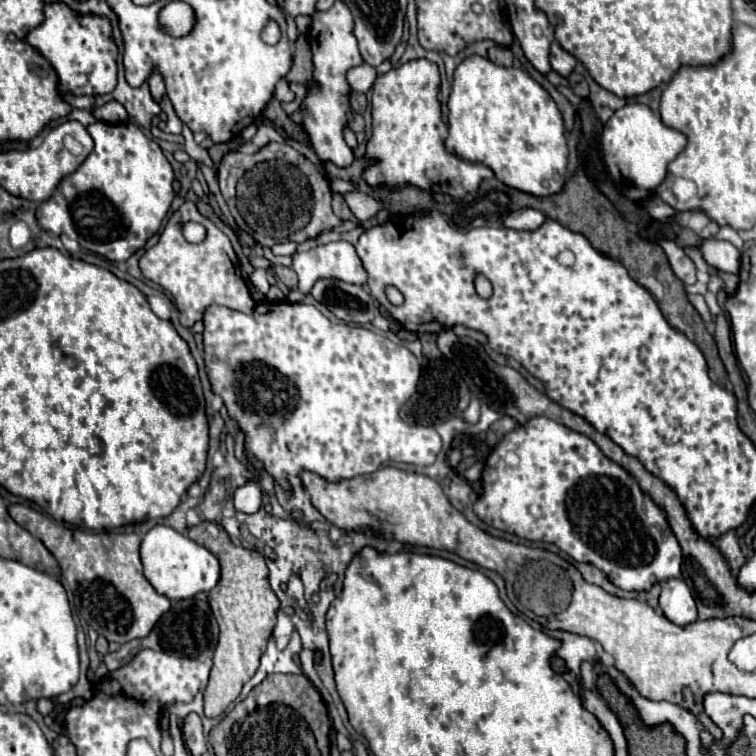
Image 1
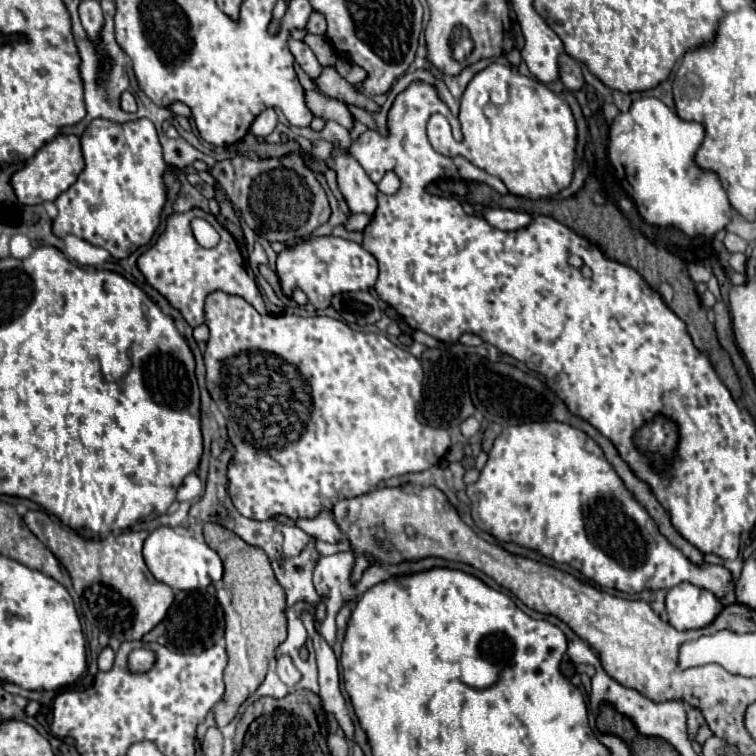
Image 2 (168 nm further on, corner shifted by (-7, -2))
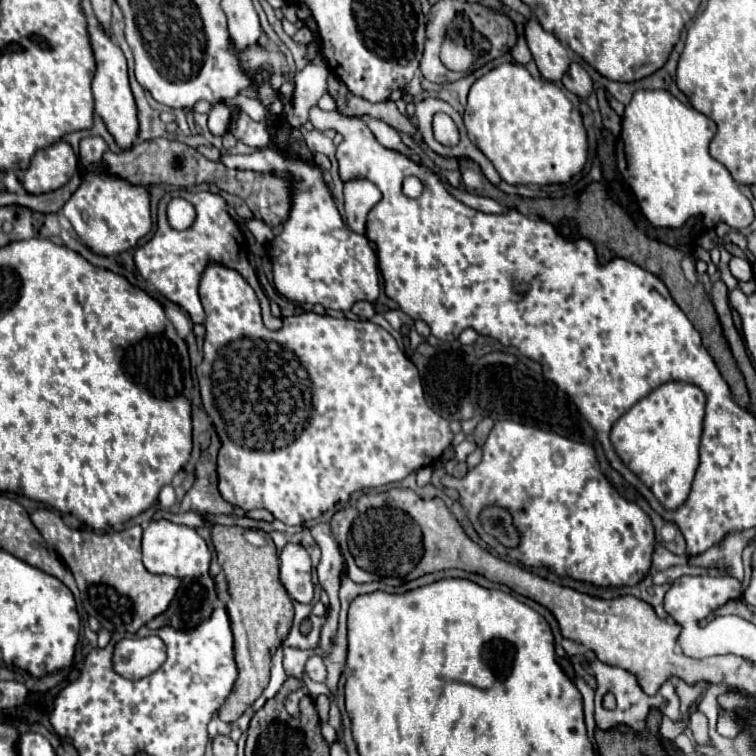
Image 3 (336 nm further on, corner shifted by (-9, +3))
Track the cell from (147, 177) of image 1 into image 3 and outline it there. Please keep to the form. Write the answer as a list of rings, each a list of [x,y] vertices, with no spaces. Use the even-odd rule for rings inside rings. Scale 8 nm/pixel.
[[[87,137],[81,141],[81,167],[87,167],[81,187],[63,205],[63,215],[79,235],[79,239],[95,253],[103,257],[119,255],[133,249],[139,239],[151,231],[151,207],[145,187],[133,187],[123,179],[107,177],[99,171],[101,155],[107,151],[107,143],[101,137]]]

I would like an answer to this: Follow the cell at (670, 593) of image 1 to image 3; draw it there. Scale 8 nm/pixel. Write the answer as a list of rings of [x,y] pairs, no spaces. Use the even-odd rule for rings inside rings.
[[[685,575],[681,579],[675,581],[675,585],[671,585],[671,589],[665,595],[665,611],[683,627],[689,625],[697,625],[697,621],[705,619],[711,611],[715,611],[717,607],[725,605],[731,599],[739,599],[741,595],[741,583],[731,577],[709,577],[709,575]]]

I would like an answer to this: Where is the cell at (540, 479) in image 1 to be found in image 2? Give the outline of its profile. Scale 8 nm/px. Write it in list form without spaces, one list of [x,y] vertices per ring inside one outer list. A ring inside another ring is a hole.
[[[545,420],[505,428],[479,480],[467,486],[467,496],[481,530],[565,562],[599,586],[637,594],[643,588],[661,590],[691,582],[713,592],[723,606],[737,602],[731,572],[713,564],[695,566],[669,544],[613,472],[601,446],[569,424]]]

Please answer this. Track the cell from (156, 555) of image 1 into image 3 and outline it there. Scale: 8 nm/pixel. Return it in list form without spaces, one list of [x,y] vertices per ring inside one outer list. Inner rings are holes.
[[[157,519],[151,521],[149,527],[143,531],[143,565],[151,573],[173,575],[173,577],[199,577],[209,571],[209,563],[211,563],[211,551],[207,543],[195,529],[187,525]]]

